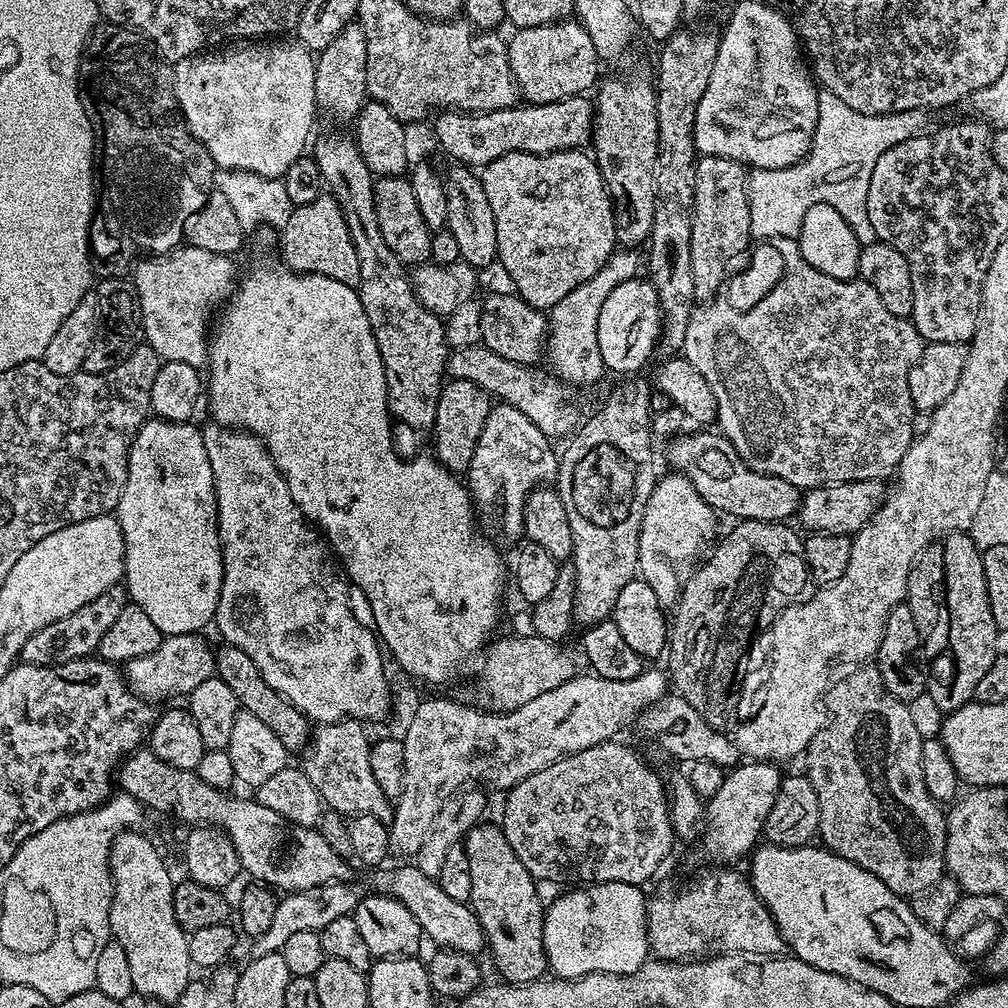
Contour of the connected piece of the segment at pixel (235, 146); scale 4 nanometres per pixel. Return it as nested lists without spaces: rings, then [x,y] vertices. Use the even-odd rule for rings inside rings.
[[[244,42],[241,48],[224,48],[221,52],[205,51],[203,54],[188,56],[185,60],[177,60],[174,64],[174,83],[176,97],[180,103],[180,112],[184,121],[192,132],[194,139],[208,151],[210,158],[216,163],[217,168],[236,169],[238,171],[253,172],[260,176],[283,177],[284,172],[295,159],[305,151],[304,143],[312,132],[312,115],[317,115],[316,95],[314,94],[314,74],[316,65],[313,53],[309,52],[303,44],[268,44],[272,42]]]

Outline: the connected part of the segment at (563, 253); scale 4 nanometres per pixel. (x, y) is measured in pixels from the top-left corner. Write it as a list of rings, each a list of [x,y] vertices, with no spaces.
[[[584,150],[547,152],[541,156],[529,152],[511,152],[502,158],[494,158],[494,162],[483,165],[479,177],[486,190],[486,198],[490,198],[490,207],[494,210],[494,226],[498,230],[498,250],[496,251],[498,264],[501,264],[508,271],[515,295],[521,296],[530,306],[541,310],[551,310],[558,302],[562,302],[562,298],[566,298],[566,294],[570,294],[570,290],[574,290],[574,286],[582,286],[582,282],[594,278],[594,274],[598,274],[598,270],[602,270],[604,263],[612,257],[613,252],[617,251],[612,199],[608,197],[608,187],[604,184],[604,179],[595,159],[589,153],[587,156]]]

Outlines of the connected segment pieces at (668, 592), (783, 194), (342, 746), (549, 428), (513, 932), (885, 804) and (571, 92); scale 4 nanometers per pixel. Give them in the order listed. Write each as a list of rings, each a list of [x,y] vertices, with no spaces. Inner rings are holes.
[[[679,474],[661,475],[648,499],[640,531],[639,575],[658,594],[658,602],[668,610],[677,603],[682,591],[682,576],[676,573],[676,564],[692,560],[704,547],[713,543],[718,513],[694,490],[686,477]]]
[[[821,91],[818,98],[818,126],[814,126],[814,138],[810,150],[794,166],[785,168],[753,168],[748,173],[748,201],[750,202],[750,230],[757,241],[763,242],[774,238],[796,238],[800,235],[802,218],[806,218],[806,210],[815,204],[834,206],[842,218],[854,230],[861,246],[877,243],[874,226],[870,226],[870,214],[866,210],[866,194],[870,190],[870,174],[874,174],[874,165],[878,158],[890,150],[890,146],[898,146],[898,142],[906,142],[906,138],[914,138],[925,131],[929,113],[925,109],[891,112],[885,116],[862,114],[858,110],[850,110],[842,98]]]
[[[340,720],[338,723],[319,725],[312,734],[311,744],[305,748],[300,762],[301,768],[308,777],[323,801],[325,807],[343,816],[353,816],[358,813],[370,813],[382,823],[389,825],[395,812],[393,801],[386,798],[382,788],[375,781],[370,769],[371,739],[364,730],[365,725],[357,720]]]
[[[481,343],[455,349],[446,365],[447,375],[451,379],[474,382],[474,386],[488,393],[489,397],[522,410],[522,414],[526,414],[526,418],[530,418],[530,422],[534,422],[542,434],[550,438],[567,437],[578,424],[576,408],[568,401],[569,389],[555,375],[542,376],[536,371],[535,367],[510,362],[510,358],[502,358],[502,354],[494,354],[494,350],[485,348]]]
[[[499,823],[474,825],[462,843],[470,862],[470,907],[482,926],[487,951],[492,951],[497,970],[509,984],[529,984],[541,979],[550,967],[544,949],[545,905],[540,904],[537,881],[518,862],[518,854],[506,842]]]
[[[865,662],[853,667],[849,672],[852,673],[845,678],[844,684],[833,683],[829,687],[826,693],[827,720],[825,726],[822,730],[818,730],[818,734],[814,734],[806,753],[806,759],[808,759],[806,775],[809,782],[814,786],[814,794],[818,794],[818,806],[820,807],[818,836],[819,839],[824,839],[821,841],[823,847],[827,848],[828,851],[862,866],[862,870],[866,870],[882,882],[886,882],[886,886],[890,886],[890,890],[894,890],[894,894],[911,898],[914,894],[918,894],[918,890],[926,890],[926,886],[937,884],[945,875],[944,855],[946,854],[948,817],[941,802],[932,798],[929,791],[926,790],[925,779],[922,778],[922,744],[925,737],[920,734],[920,728],[916,725],[911,710],[908,709],[911,707],[905,701],[894,698],[894,694],[890,694],[886,690],[886,686],[882,682],[882,674],[875,663]]]
[[[569,18],[558,24],[546,26],[534,26],[533,28],[521,28],[511,33],[508,45],[508,61],[510,70],[516,79],[516,87],[519,95],[529,104],[549,104],[564,100],[568,96],[583,96],[589,90],[592,83],[597,83],[596,75],[602,67],[601,61],[594,50],[594,42],[590,42],[590,34],[584,29],[584,25],[575,19]]]

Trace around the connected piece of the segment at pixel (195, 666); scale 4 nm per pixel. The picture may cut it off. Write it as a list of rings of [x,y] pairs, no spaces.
[[[191,632],[177,636],[165,636],[158,650],[142,654],[142,658],[129,660],[126,665],[126,683],[137,696],[160,700],[163,696],[187,697],[206,678],[216,675],[216,657],[214,648],[204,641],[203,635]]]

